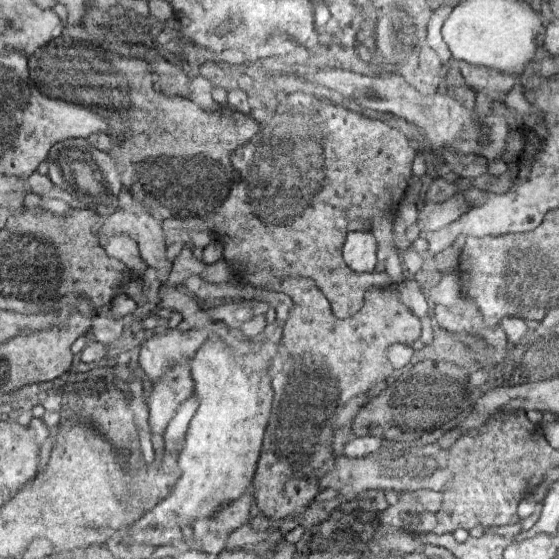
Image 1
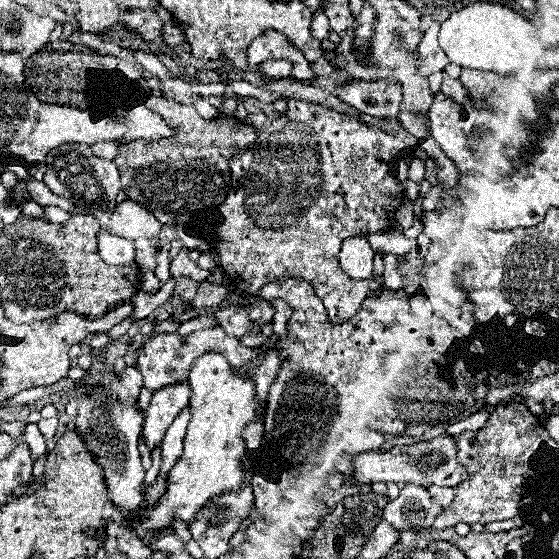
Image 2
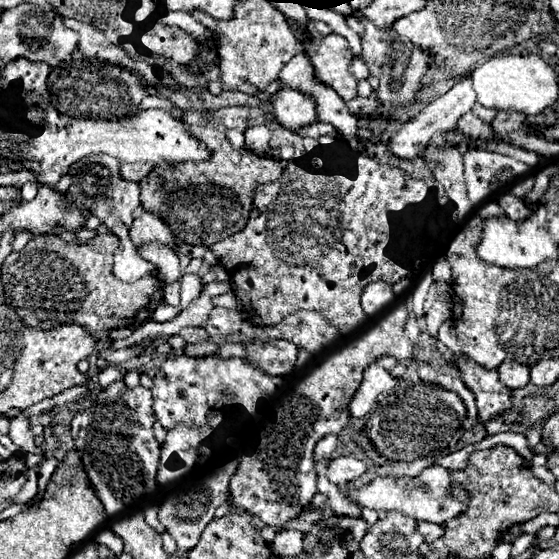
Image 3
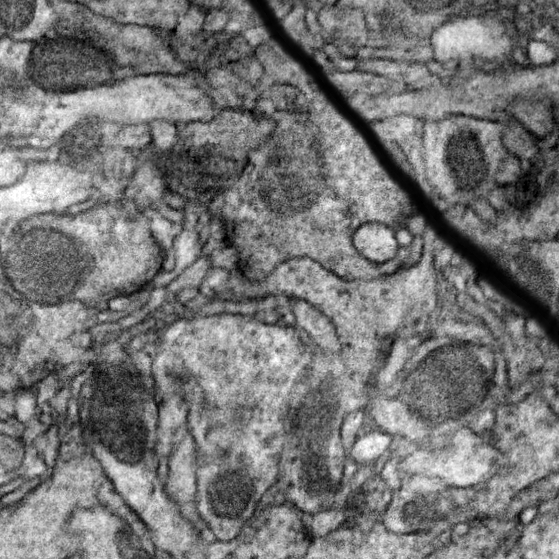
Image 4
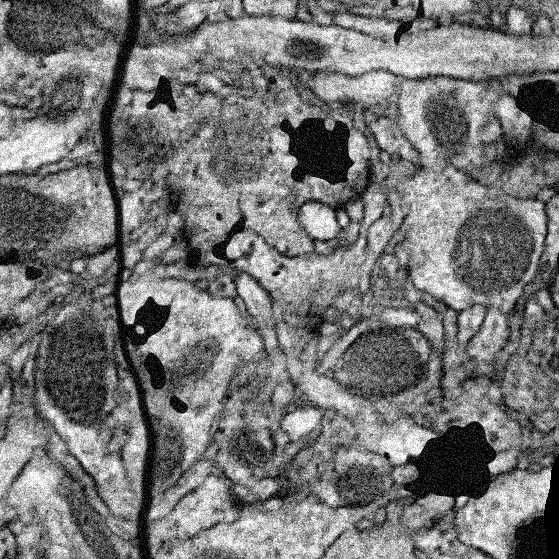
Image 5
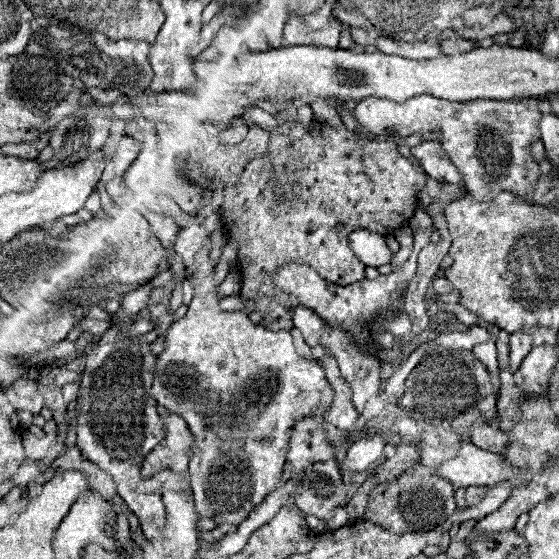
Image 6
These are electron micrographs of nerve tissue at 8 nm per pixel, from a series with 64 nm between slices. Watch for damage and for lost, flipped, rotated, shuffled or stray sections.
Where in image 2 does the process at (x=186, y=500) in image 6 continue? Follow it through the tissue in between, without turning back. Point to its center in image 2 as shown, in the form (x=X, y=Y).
(x=172, y=447)

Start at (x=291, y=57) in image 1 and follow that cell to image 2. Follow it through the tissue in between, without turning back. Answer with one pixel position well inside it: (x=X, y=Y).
(x=277, y=70)

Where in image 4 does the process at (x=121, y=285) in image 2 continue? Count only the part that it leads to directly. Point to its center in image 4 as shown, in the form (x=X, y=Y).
(x=56, y=258)

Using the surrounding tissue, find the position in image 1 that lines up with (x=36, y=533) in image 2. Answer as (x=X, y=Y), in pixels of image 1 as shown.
(x=39, y=527)

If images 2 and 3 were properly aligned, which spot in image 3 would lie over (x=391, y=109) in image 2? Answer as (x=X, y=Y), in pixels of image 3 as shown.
(x=420, y=152)

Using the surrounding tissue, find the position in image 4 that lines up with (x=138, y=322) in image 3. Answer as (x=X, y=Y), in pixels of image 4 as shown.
(x=136, y=291)

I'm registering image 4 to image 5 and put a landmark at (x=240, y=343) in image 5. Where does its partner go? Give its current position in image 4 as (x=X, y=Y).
(x=304, y=372)

